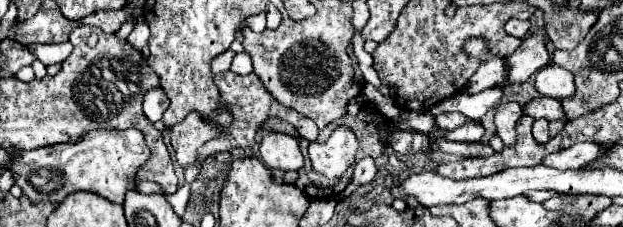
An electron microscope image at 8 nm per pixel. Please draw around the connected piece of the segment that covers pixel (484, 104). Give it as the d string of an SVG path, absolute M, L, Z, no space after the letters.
M493 87L493 89L487 89L487 91L477 93L477 95L455 93L452 97L433 105L430 108L430 113L436 116L436 112L440 112L440 108L445 106L446 108L451 108L452 111L461 111L467 117L471 117L473 121L478 122L487 111L497 107L501 103L501 99L503 99L503 89L501 87Z

